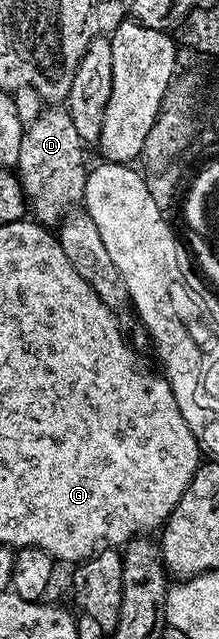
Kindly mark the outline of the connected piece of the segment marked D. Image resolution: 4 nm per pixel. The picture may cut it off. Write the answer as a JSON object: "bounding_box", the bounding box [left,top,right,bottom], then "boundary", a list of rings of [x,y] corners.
{"bounding_box":[16,105,88,227],"boundary":[[[50,105],[30,125],[27,126],[22,136],[20,149],[16,153],[18,167],[16,174],[22,191],[27,197],[27,204],[33,218],[42,226],[54,227],[61,224],[71,211],[75,210],[81,203],[84,195],[84,185],[87,183],[88,162],[84,150],[85,143],[72,122],[72,117],[67,108],[60,105]]]}

